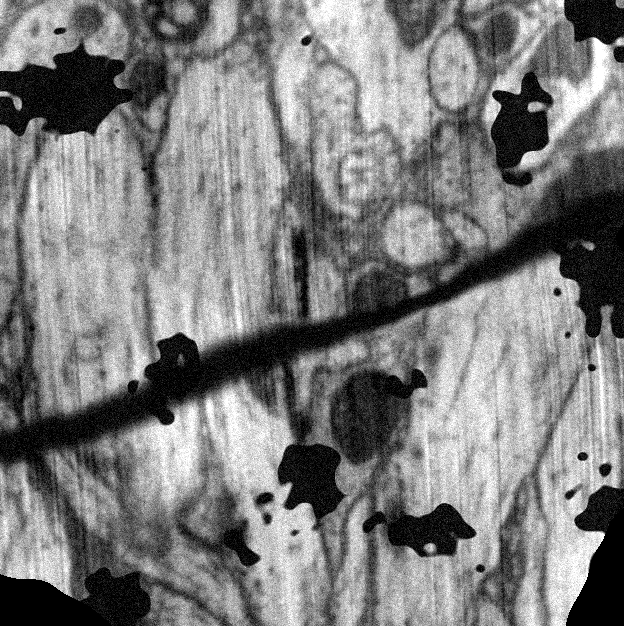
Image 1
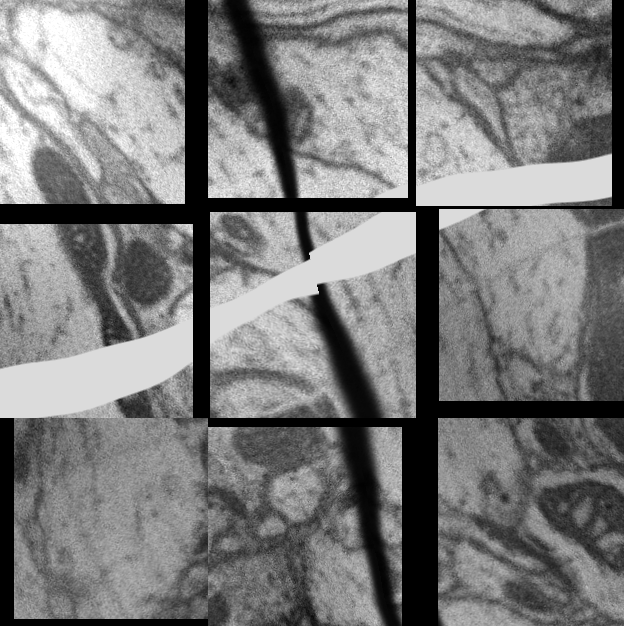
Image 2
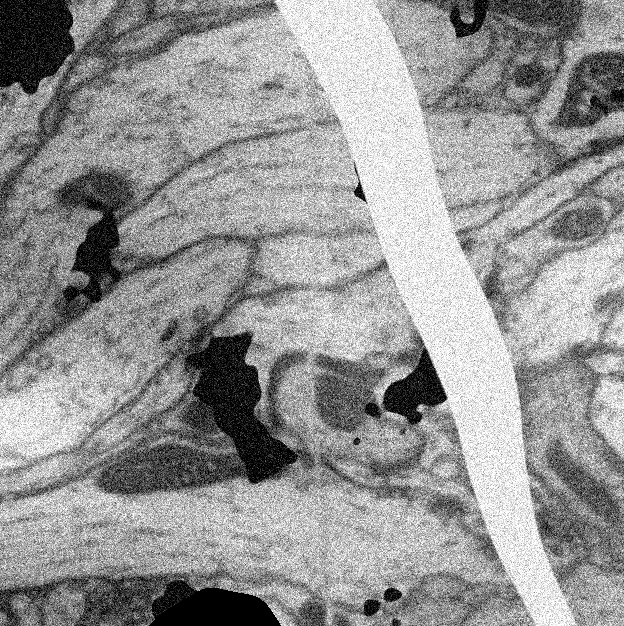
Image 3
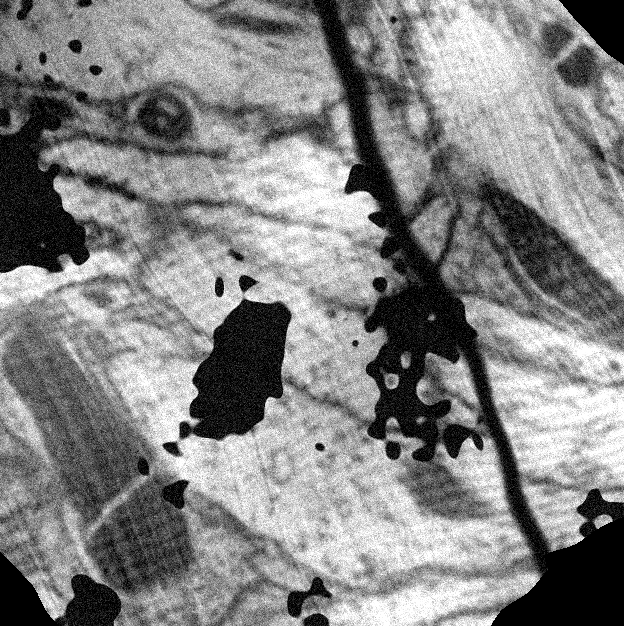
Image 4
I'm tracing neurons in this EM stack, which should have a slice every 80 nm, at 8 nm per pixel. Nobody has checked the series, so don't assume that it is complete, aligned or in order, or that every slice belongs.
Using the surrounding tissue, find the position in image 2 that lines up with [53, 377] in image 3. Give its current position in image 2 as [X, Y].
[145, 79]

